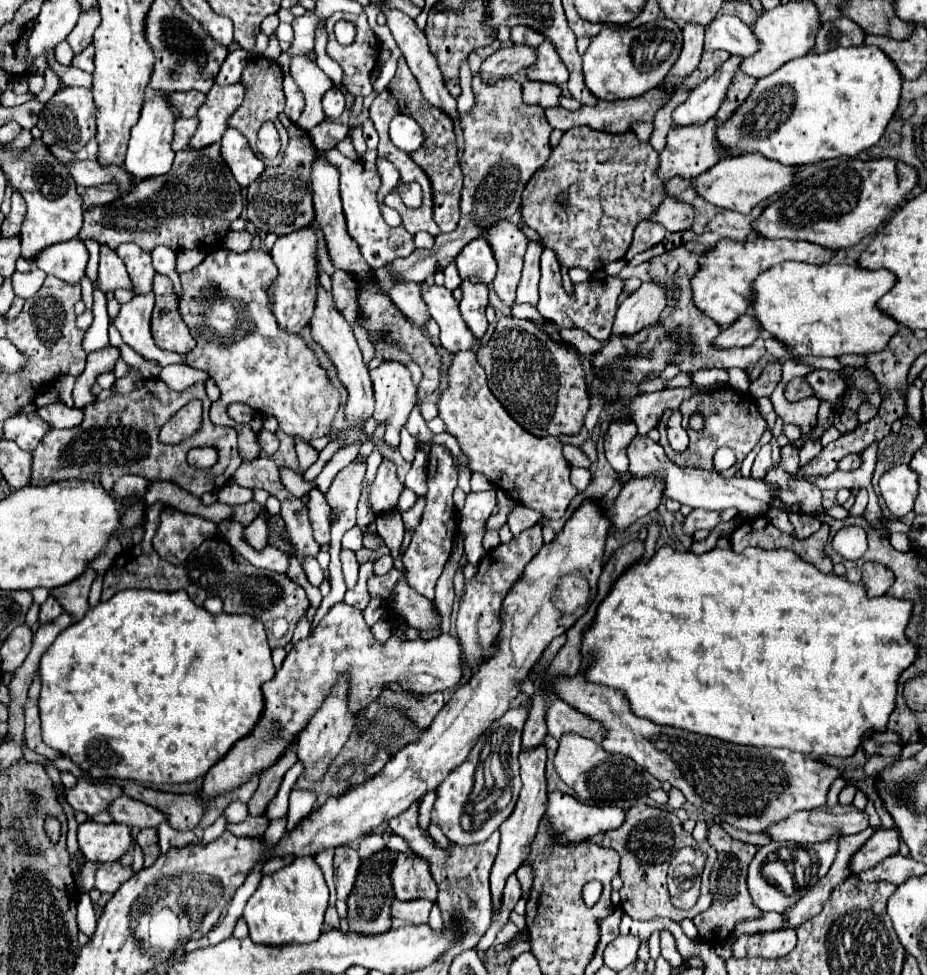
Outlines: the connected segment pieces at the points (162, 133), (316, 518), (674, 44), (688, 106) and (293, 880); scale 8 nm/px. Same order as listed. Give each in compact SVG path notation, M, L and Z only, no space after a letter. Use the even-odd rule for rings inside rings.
M156 91L154 97L144 103L140 121L132 127L132 135L130 135L130 141L128 141L124 169L134 179L144 181L144 179L150 179L150 177L166 175L170 171L172 161L174 161L174 151L170 147L170 141L172 141L172 125L174 125L172 105L168 105L164 93Z
M314 487L308 495L308 515L310 515L310 523L312 523L312 529L314 529L314 539L316 543L324 545L324 537L330 537L330 521L328 521L328 515L330 515L330 507L326 503L326 497Z
M660 17L652 25L642 25L636 29L618 29L604 27L596 37L592 37L590 47L582 55L584 83L596 99L616 101L616 99L634 99L646 91L660 85L666 73L676 63L680 55L682 33L676 23ZM654 37L662 37L654 41Z
M730 57L722 63L714 75L702 81L698 87L692 89L690 97L678 105L672 113L672 121L676 127L686 125L702 125L714 117L720 101L724 101L724 93L728 89L728 81L732 81L732 73L740 69L742 57Z
M298 857L292 865L264 875L254 895L244 909L244 921L250 929L250 939L262 945L312 943L318 941L328 907L328 887L320 867L310 857Z

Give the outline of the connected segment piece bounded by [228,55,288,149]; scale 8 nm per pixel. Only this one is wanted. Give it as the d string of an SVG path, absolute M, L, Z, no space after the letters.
M252 55L248 57L248 65L244 67L242 71L242 77L240 77L240 83L246 87L246 93L244 93L244 101L242 105L232 113L232 117L228 119L228 127L240 131L252 149L256 149L256 135L258 135L258 129L262 123L266 121L272 121L280 133L280 137L284 139L282 147L286 147L286 139L288 139L288 133L286 129L282 127L282 123L278 121L278 115L284 111L284 91L282 91L282 79L284 79L284 73L282 69L278 67L276 61L270 61L262 55Z

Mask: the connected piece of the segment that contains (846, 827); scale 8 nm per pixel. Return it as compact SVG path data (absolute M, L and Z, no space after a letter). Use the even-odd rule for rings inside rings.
M836 805L832 809L826 809L826 807L820 807L816 811L798 811L798 813L792 813L790 817L770 825L766 829L766 835L772 839L772 841L794 841L794 843L806 843L806 845L812 845L812 843L820 843L820 841L826 841L828 837L832 837L832 833L836 833L836 829L840 829L840 833L844 835L850 835L850 833L860 833L868 827L868 815L864 811L858 811L854 805Z

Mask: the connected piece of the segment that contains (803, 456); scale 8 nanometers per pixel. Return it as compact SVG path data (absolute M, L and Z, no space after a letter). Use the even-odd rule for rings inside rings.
M808 441L808 443L800 449L800 465L806 465L806 463L812 461L814 457L818 457L820 451L822 451L820 441Z

